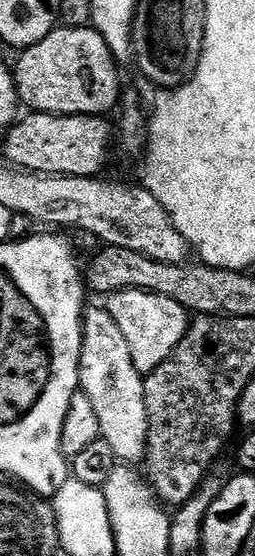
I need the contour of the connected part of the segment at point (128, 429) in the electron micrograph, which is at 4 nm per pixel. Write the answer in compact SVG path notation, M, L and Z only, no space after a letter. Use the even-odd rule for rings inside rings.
M88 306L83 312L83 344L81 345L81 361L79 362L79 387L93 401L93 409L97 412L99 434L113 448L116 460L127 465L139 465L144 462L147 453L147 417L145 403L144 376L133 365L133 353L129 353L129 341L125 341L125 333L121 333L117 321L107 312L106 306Z

